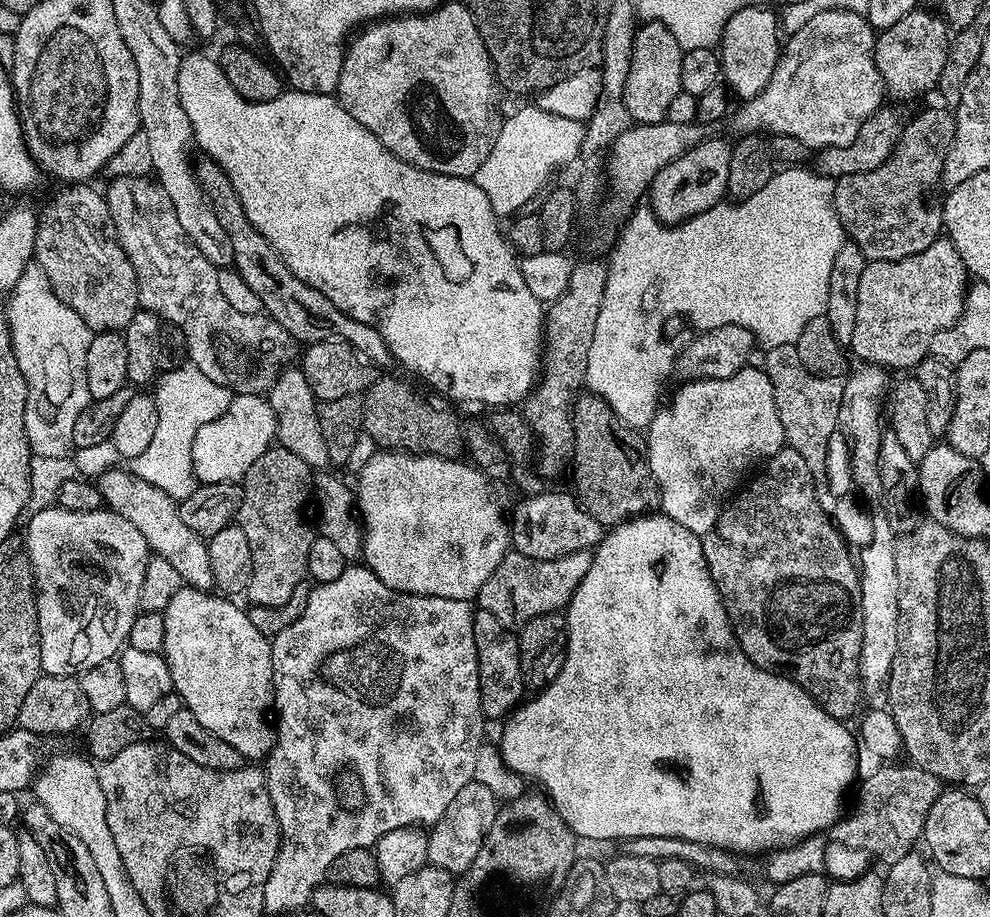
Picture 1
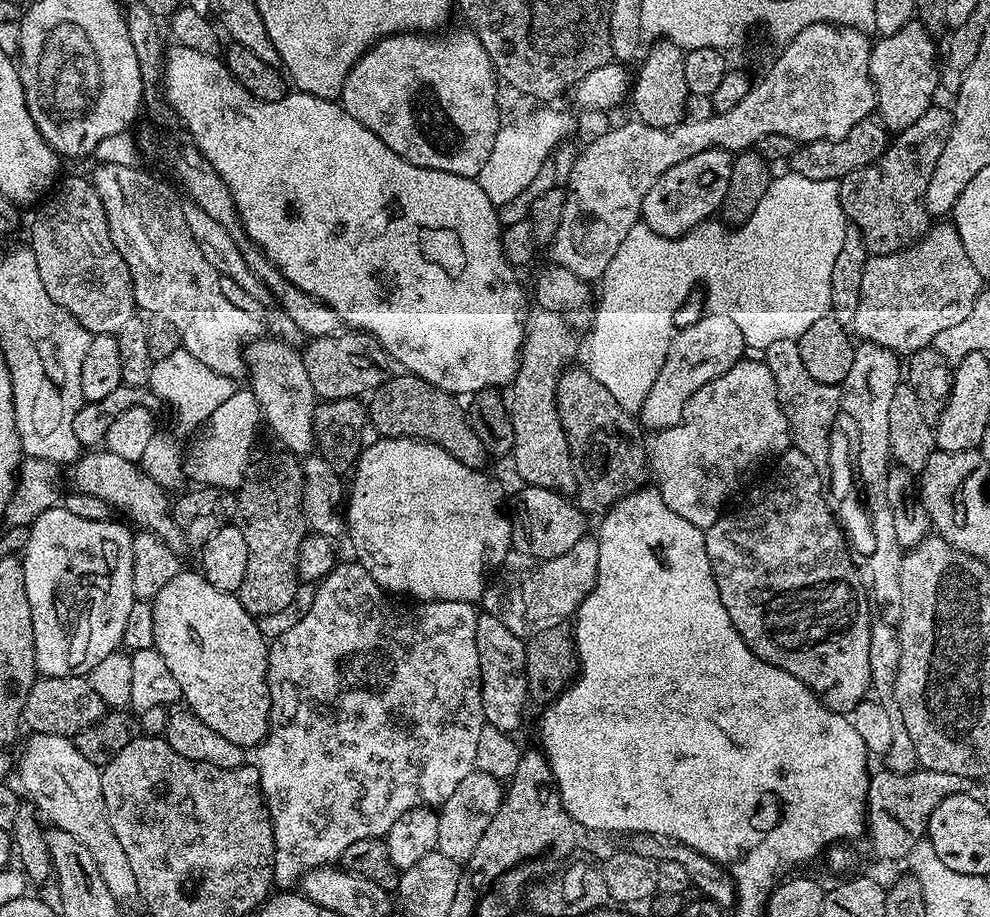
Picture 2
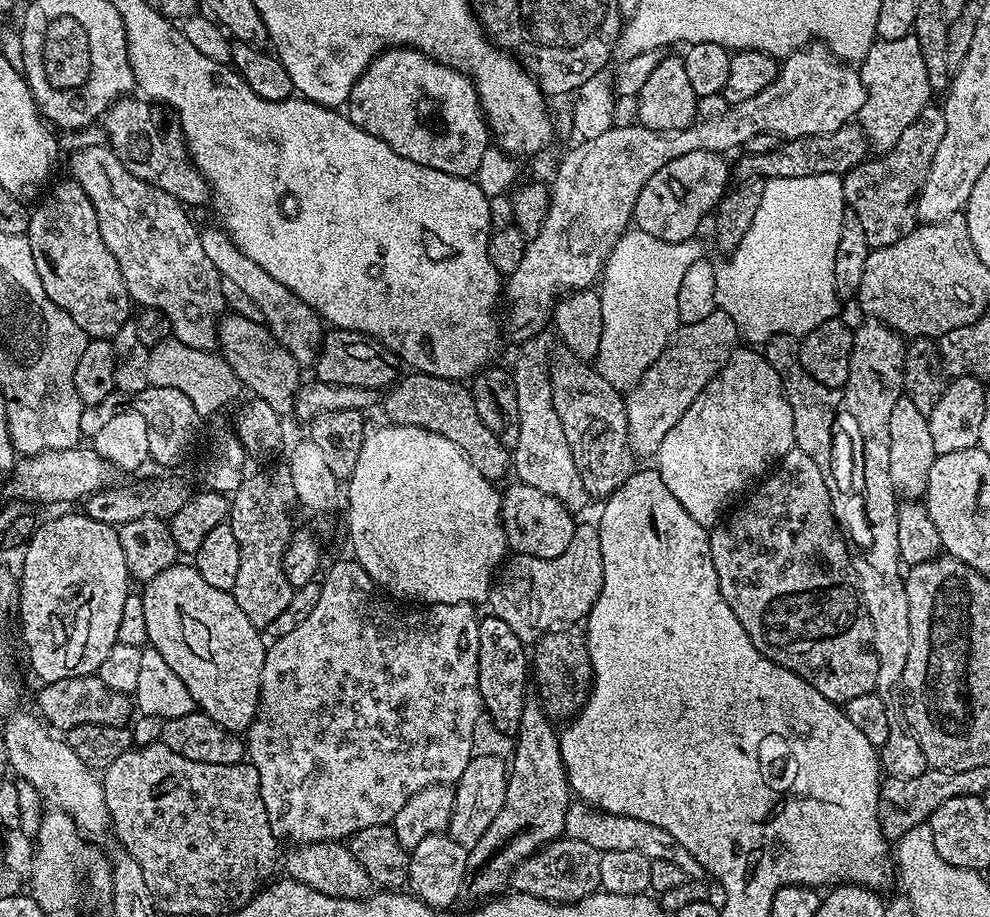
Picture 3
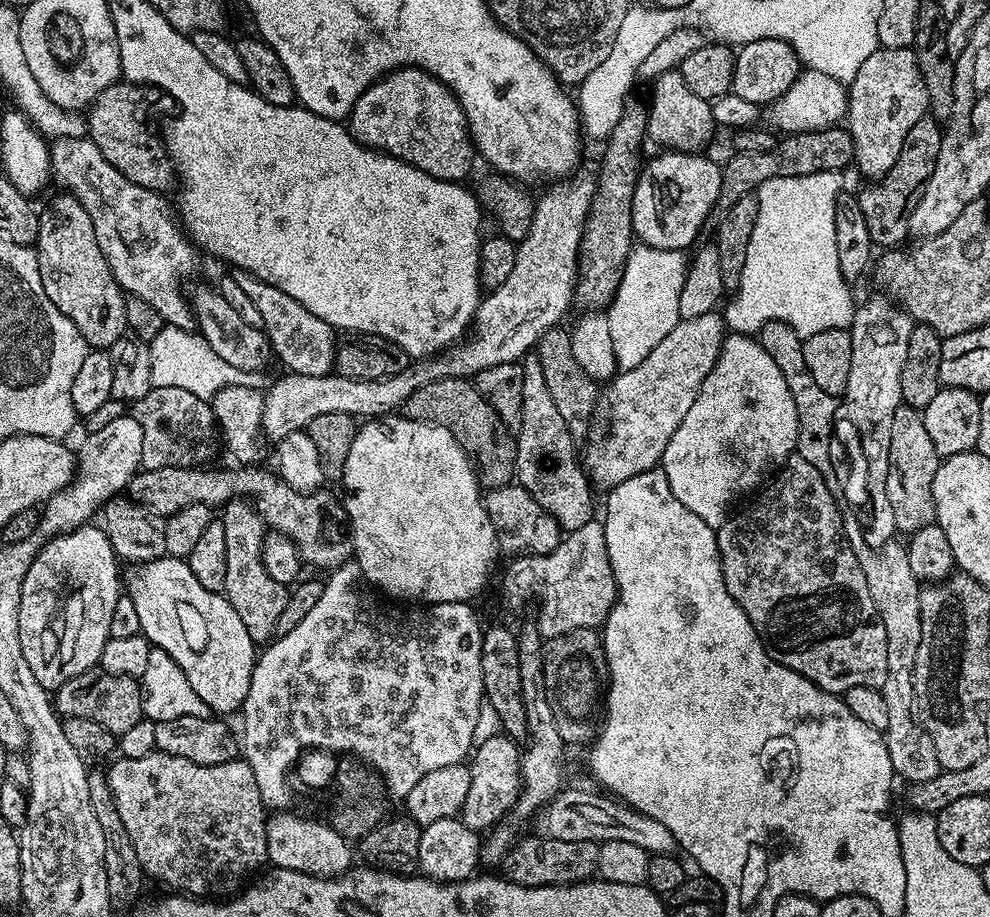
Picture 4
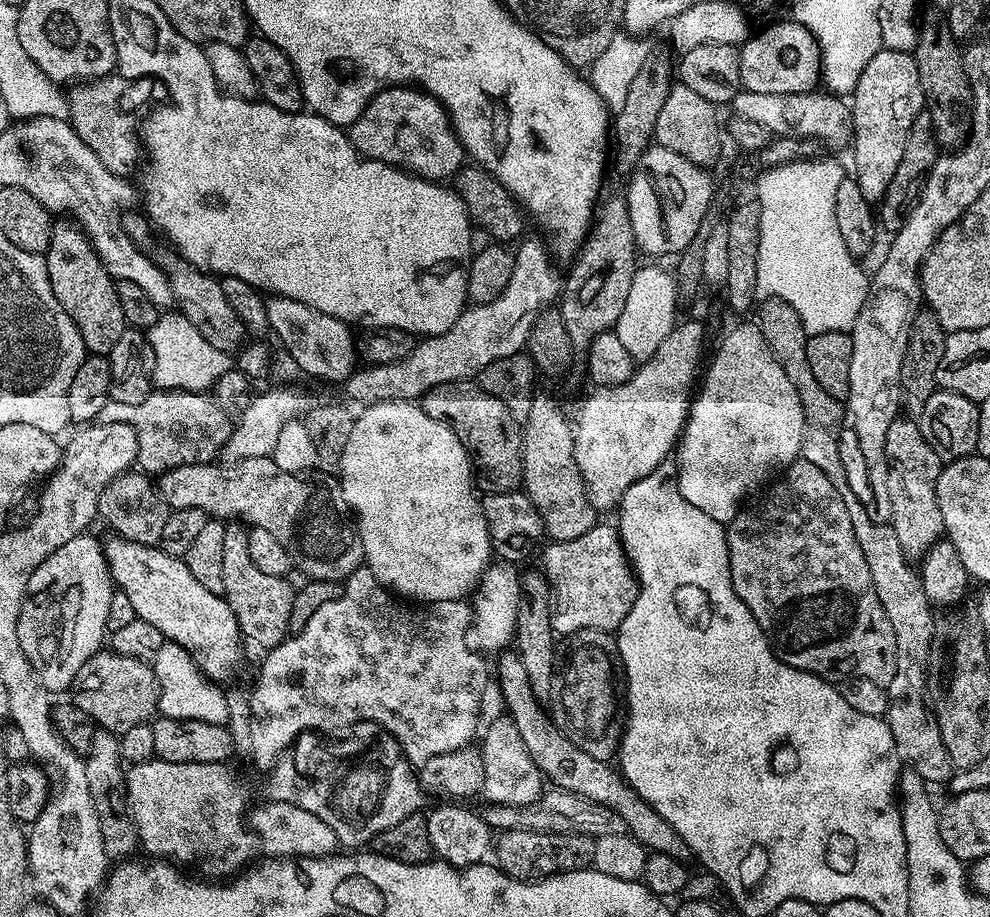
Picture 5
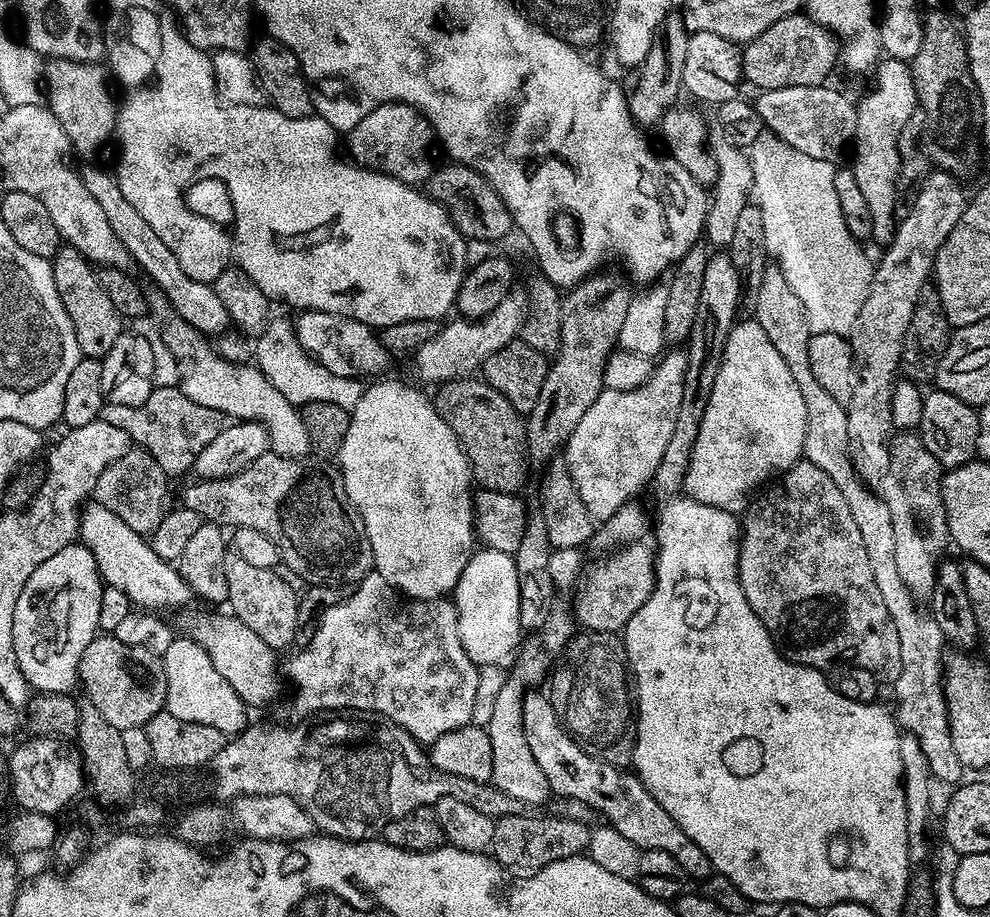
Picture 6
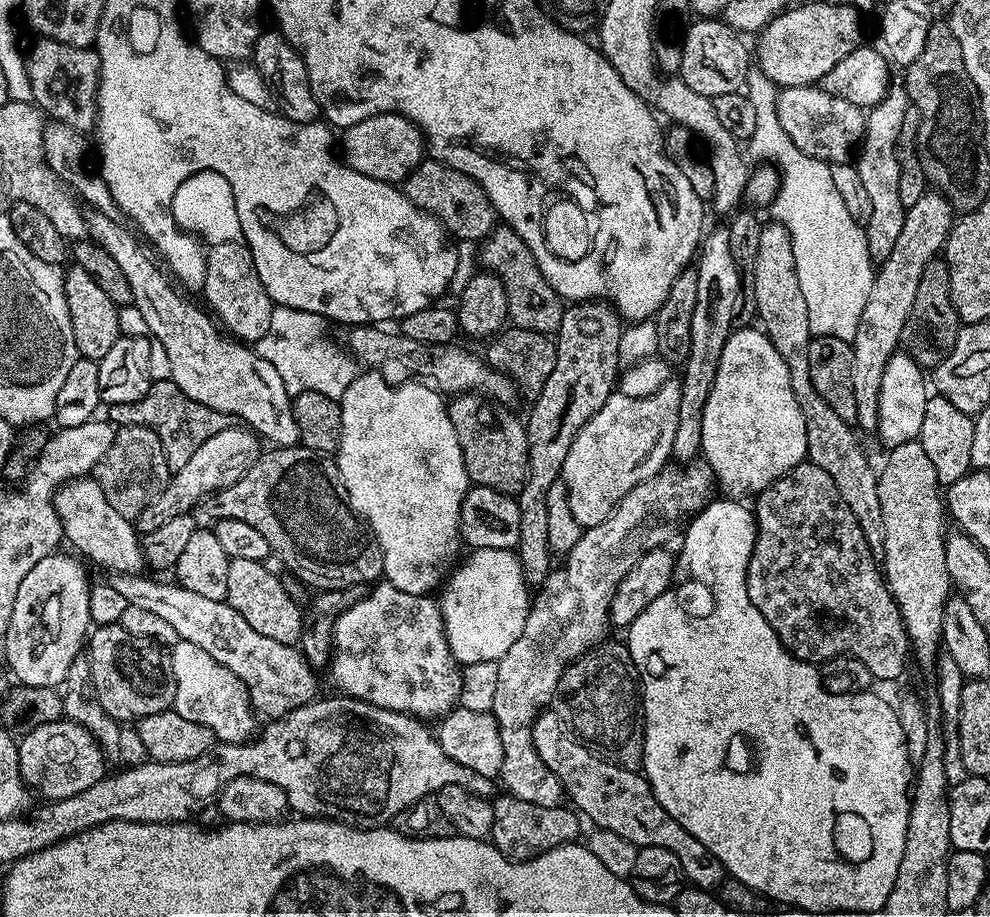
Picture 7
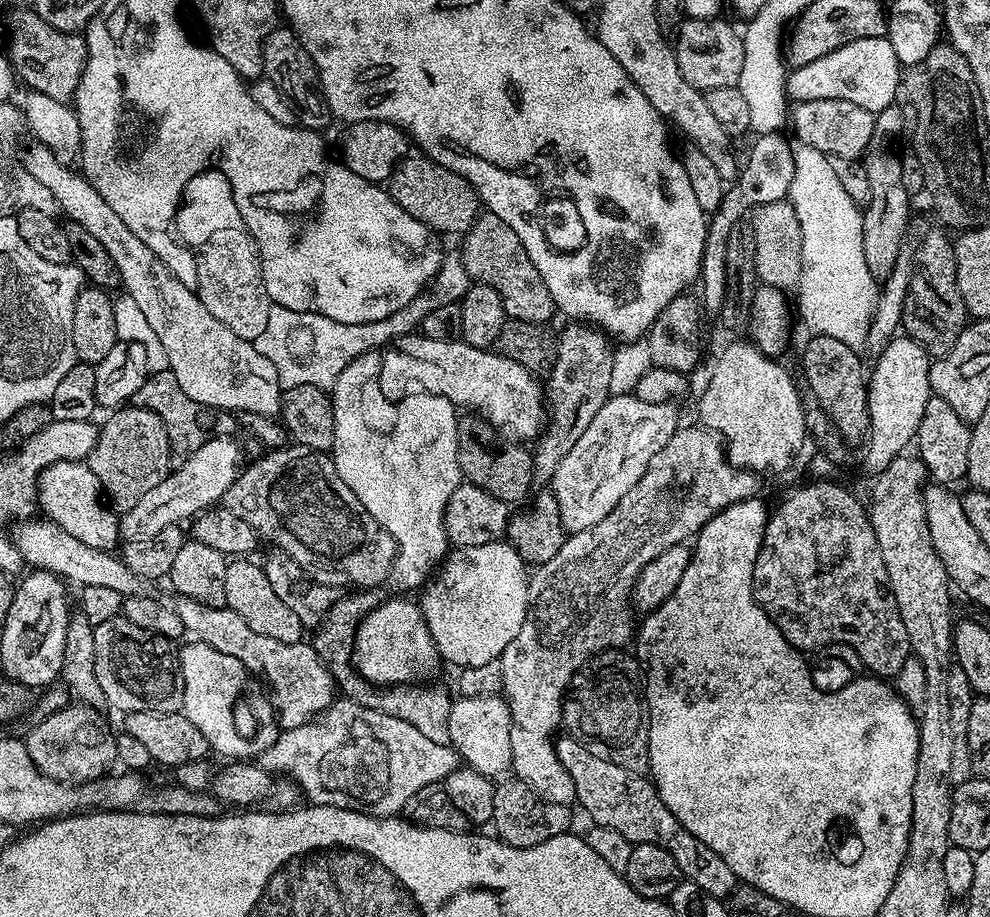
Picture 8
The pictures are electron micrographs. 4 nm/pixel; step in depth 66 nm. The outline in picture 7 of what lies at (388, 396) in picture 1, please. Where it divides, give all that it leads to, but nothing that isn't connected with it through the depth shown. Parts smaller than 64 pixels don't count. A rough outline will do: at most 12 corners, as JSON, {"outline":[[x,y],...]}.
{"outline":[[474,392],[447,406],[469,481],[519,494],[528,430]]}

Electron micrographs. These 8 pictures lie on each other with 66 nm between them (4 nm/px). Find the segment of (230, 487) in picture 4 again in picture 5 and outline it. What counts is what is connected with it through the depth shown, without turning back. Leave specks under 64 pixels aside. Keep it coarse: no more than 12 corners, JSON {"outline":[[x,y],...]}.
{"outline":[[271,456],[159,473],[172,510],[274,534],[295,571],[364,564],[335,475]]}

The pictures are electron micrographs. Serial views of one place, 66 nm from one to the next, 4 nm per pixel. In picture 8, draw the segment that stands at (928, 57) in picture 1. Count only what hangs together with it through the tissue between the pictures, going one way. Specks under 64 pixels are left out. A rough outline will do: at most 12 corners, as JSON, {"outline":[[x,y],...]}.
{"outline":[[893,106],[875,113],[862,157],[870,202],[862,254],[887,281],[905,251],[910,194],[902,186],[904,128]]}

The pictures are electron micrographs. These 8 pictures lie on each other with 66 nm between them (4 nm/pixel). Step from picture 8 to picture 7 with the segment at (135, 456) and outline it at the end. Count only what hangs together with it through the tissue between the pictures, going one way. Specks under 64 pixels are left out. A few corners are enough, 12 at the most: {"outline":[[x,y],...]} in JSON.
{"outline":[[153,428],[117,431],[94,478],[122,518],[135,521],[167,486]]}

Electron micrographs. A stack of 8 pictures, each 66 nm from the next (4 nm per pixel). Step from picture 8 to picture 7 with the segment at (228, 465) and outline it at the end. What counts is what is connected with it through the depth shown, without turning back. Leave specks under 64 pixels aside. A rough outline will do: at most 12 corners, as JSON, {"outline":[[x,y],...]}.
{"outline":[[218,430],[138,517],[139,531],[189,515],[258,462],[261,437]]}

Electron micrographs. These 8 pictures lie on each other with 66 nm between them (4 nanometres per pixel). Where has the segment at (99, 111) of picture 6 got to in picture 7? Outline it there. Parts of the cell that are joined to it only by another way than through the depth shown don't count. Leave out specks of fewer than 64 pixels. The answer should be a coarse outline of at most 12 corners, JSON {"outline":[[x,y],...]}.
{"outline":[[47,38],[26,52],[32,100],[96,127],[100,54]]}

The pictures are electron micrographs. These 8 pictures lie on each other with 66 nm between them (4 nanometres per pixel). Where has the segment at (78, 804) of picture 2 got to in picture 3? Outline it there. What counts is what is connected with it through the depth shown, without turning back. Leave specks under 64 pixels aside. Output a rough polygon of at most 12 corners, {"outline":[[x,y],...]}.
{"outline":[[31,711],[2,736],[7,767],[85,837],[107,833],[101,777]]}

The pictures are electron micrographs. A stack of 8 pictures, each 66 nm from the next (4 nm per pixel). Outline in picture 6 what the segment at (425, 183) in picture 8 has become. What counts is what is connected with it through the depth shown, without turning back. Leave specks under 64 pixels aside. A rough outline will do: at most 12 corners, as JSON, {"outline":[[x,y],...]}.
{"outline":[[465,164],[437,167],[431,200],[465,240],[499,242],[510,210],[487,178]]}

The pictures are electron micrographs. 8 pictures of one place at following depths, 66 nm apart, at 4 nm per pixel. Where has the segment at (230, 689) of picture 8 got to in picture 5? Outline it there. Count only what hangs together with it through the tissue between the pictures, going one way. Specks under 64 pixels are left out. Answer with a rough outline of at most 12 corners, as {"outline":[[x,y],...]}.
{"outline":[[182,646],[151,661],[160,716],[227,725],[223,687]]}

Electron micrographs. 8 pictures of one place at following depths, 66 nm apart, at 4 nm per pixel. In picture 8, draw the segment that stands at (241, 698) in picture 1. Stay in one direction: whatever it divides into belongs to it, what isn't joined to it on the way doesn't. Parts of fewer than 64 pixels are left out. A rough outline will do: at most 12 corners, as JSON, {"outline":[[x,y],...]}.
{"outline":[[87,463],[40,476],[38,508],[78,542],[106,552],[117,513]]}

